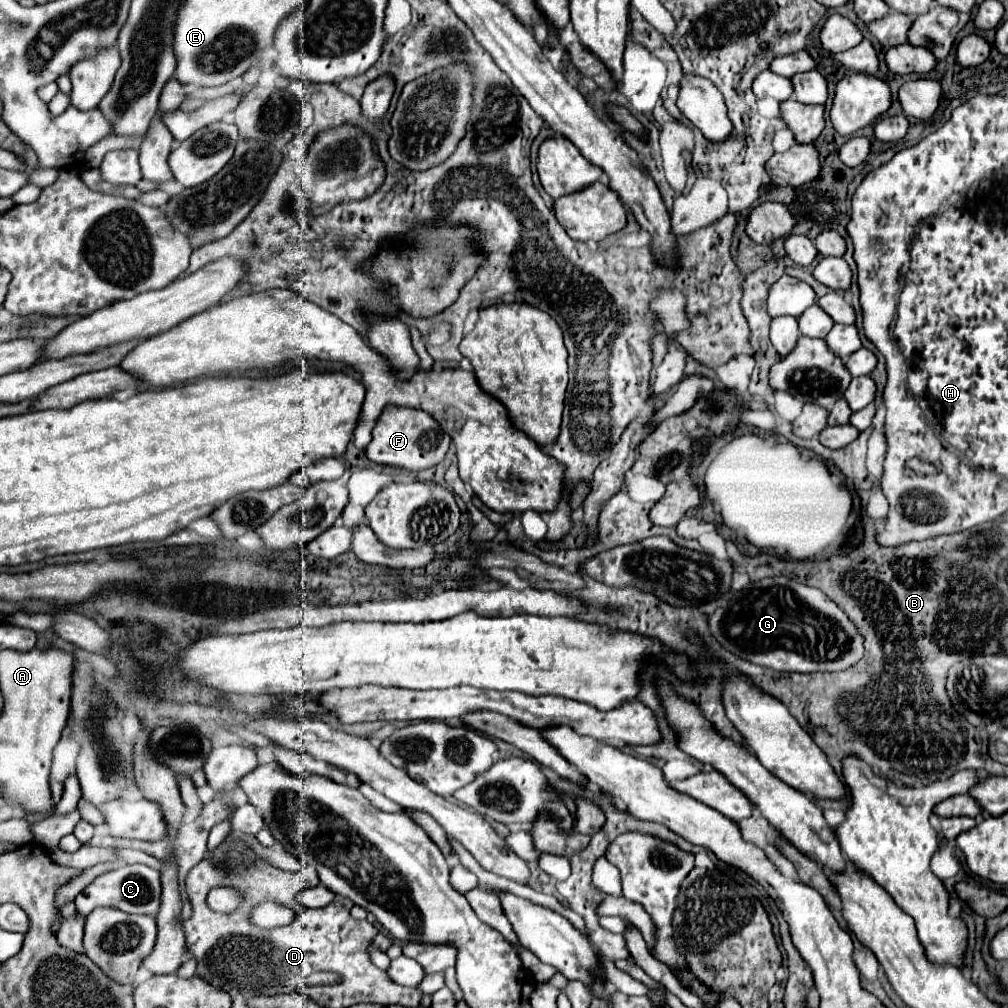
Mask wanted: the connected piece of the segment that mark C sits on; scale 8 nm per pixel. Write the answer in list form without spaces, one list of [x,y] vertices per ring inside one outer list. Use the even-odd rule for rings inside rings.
[[[124,865],[120,869],[98,875],[80,895],[76,895],[76,909],[88,915],[96,907],[114,907],[124,913],[140,913],[156,917],[160,909],[160,873],[148,865]]]

